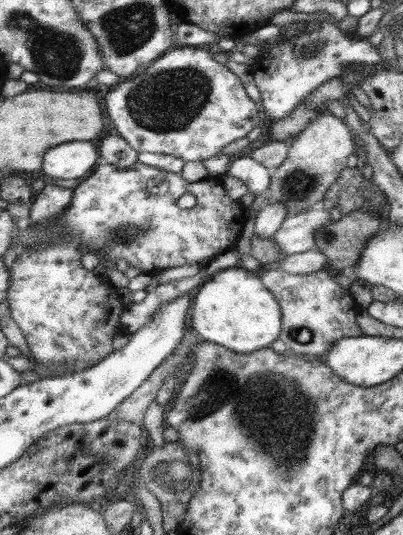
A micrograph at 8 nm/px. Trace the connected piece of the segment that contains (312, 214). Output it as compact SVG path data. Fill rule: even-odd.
M322 205L311 207L297 215L287 216L271 239L285 255L313 250L316 247L316 229L332 218Z

